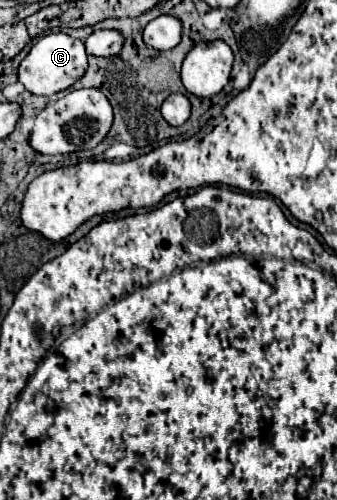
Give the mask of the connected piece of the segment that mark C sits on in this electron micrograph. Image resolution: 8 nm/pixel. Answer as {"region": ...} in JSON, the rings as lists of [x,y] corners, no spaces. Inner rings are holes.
{"region":[[[48,33],[44,37],[40,37],[32,49],[28,51],[28,55],[22,59],[20,67],[18,67],[18,81],[34,95],[54,95],[58,91],[68,89],[70,85],[74,85],[82,73],[86,71],[86,51],[84,51],[84,43],[80,39],[74,39],[66,33]]]}

